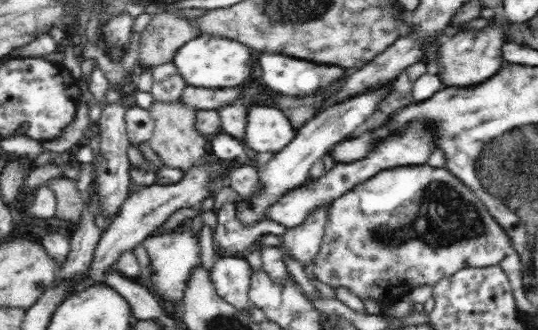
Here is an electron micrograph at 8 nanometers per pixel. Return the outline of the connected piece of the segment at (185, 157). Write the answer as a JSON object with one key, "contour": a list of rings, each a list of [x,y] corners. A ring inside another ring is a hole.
{"contour":[[[183,99],[176,102],[154,100],[151,104],[150,114],[155,124],[150,139],[151,148],[163,159],[167,167],[186,171],[206,154],[210,138],[201,134],[195,127],[197,112],[199,110],[187,107]]]}

